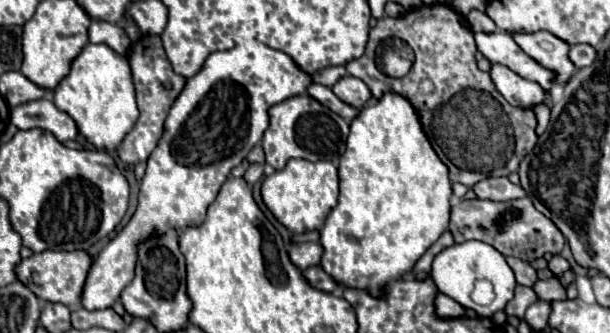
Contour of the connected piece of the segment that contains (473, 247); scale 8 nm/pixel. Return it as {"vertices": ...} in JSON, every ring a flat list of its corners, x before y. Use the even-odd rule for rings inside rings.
{"vertices":[[469,240,469,242,463,242,463,244,453,244,445,250,441,250,433,264,431,264,431,276,439,288,439,292,443,292,445,296,457,300,461,306,465,308,471,308,475,310,479,316,493,316,495,312,503,310,505,304,511,300,513,296,513,290,515,290,515,278,513,278,513,270,509,268,509,264,505,262,505,256,495,250,491,244,485,244,485,242,479,242,479,240],[477,278,487,278,491,284,493,284,493,292,495,292,495,298,491,304,487,306,479,306,471,300,471,292,473,292,473,284]]}

